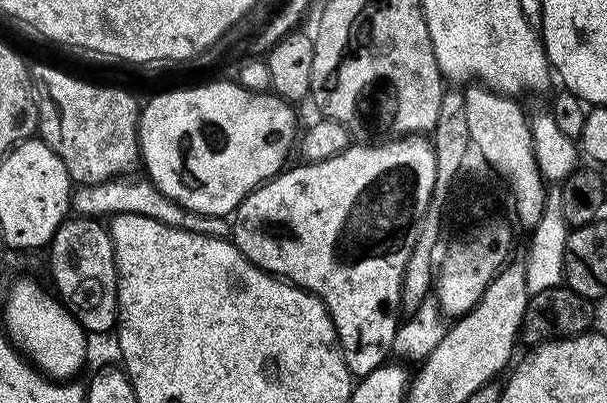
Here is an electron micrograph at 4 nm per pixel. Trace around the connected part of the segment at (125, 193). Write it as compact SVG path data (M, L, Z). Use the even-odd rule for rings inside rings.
M121 176L112 179L111 182L99 182L97 186L81 185L73 193L70 203L71 209L80 216L93 216L92 214L141 214L150 216L167 226L177 226L183 230L189 230L195 234L210 234L214 238L223 238L229 233L230 222L227 217L214 214L199 214L193 210L188 210L178 203L172 202L161 191L157 190L151 182L141 180L141 182L131 182L131 177Z

